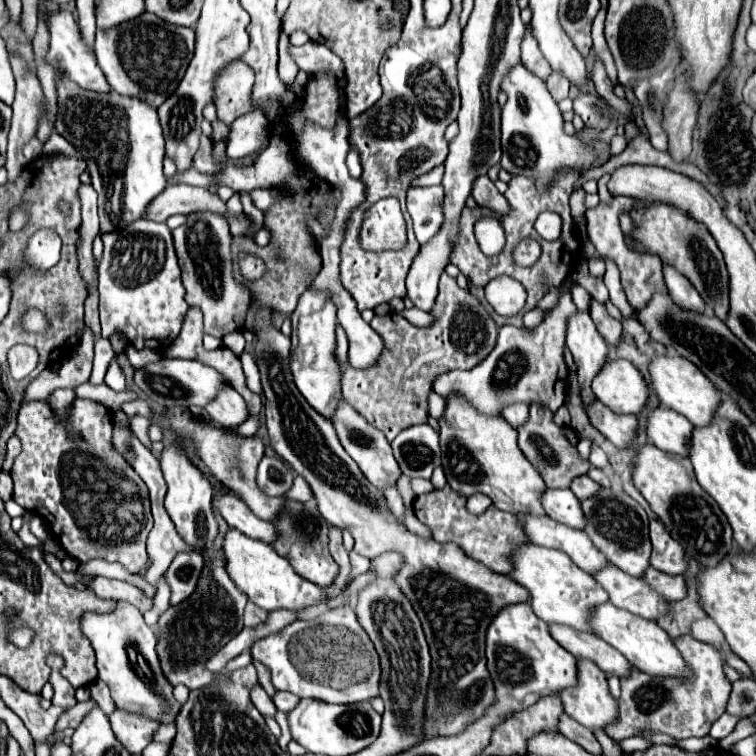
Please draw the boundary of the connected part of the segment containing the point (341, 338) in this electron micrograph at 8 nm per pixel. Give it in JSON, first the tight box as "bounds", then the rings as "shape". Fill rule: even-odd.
{"bounds":[337,326,347,366],"shape":[[[341,326],[337,330],[337,358],[339,358],[341,366],[347,366],[347,336]]]}

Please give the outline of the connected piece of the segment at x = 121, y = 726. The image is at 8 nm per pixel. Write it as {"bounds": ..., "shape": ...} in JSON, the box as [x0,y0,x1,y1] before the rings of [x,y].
{"bounds":[109,710,159,754],"shape":[[[117,710],[109,716],[109,722],[115,738],[131,754],[141,754],[153,740],[153,732],[157,732],[159,728],[155,720],[145,720],[145,716],[133,716],[129,712],[117,712]]]}

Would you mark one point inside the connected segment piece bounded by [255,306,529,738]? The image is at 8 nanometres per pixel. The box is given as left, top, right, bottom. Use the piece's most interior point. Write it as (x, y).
(455, 596)

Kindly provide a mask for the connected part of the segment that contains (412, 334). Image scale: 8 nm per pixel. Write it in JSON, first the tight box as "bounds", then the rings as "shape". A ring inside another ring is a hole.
{"bounds":[343,272,499,442],"shape":[[[446,272],[440,276],[438,296],[431,314],[435,321],[427,328],[393,321],[391,314],[375,316],[371,326],[383,336],[385,344],[377,364],[369,370],[355,370],[349,366],[343,374],[343,398],[367,418],[371,426],[379,428],[389,442],[409,426],[427,424],[427,398],[439,374],[477,366],[489,356],[497,340],[499,326],[493,324],[493,318],[481,302],[475,300],[469,290],[461,290],[455,278]]]}

